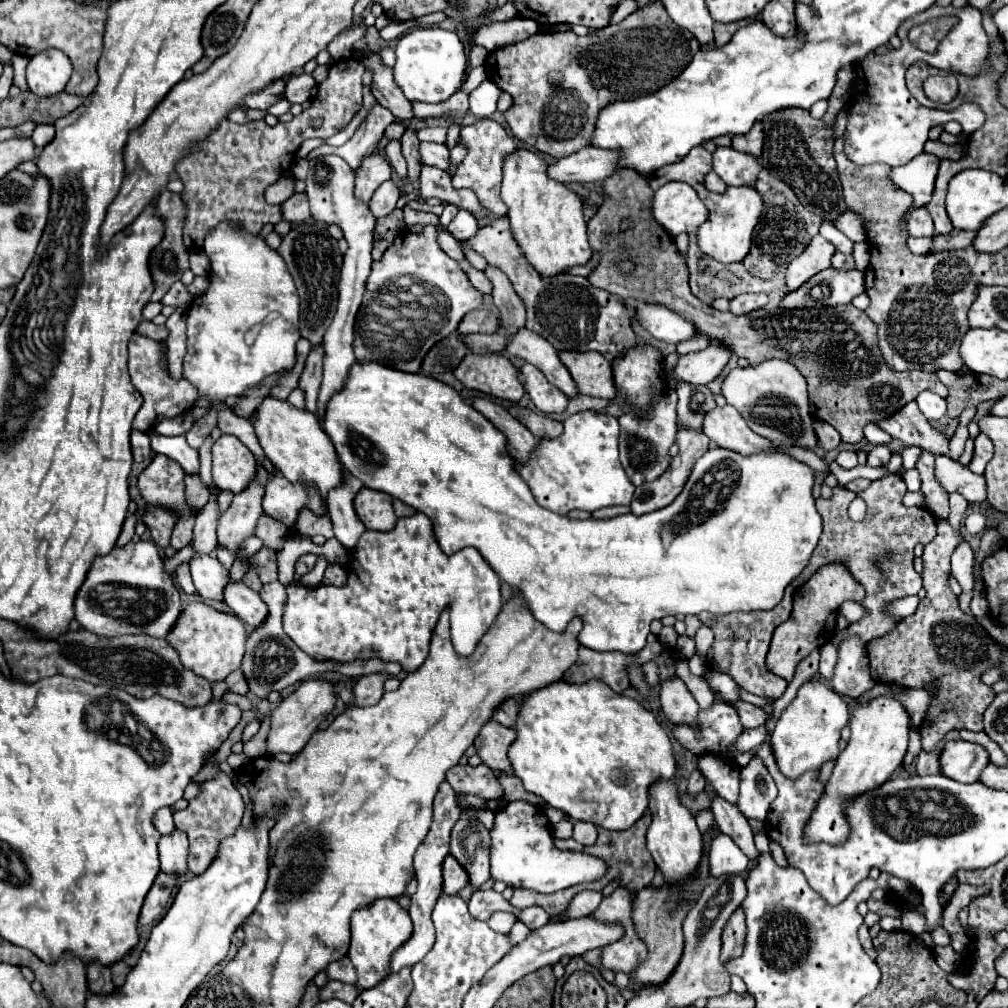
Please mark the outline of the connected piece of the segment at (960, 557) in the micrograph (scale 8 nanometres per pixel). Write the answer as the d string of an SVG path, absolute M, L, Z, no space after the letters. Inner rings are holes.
M962 542L962 544L956 548L956 552L952 554L952 574L954 574L954 578L958 580L958 584L962 586L960 608L962 608L962 612L969 615L972 615L970 602L974 588L972 566L974 566L974 552L972 552L972 548L970 548L968 542Z

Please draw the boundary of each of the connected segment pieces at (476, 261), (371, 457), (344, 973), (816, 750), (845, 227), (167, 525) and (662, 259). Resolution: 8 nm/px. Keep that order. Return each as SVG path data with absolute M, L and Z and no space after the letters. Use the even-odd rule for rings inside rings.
M459 242L461 245L462 251L464 252L467 260L470 264L475 267L477 270L484 272L487 267L486 260L478 255L474 250L465 244L465 242Z
M356 362L350 370L350 376L348 376L348 382L344 386L342 392L338 392L336 396L332 396L332 400L328 402L328 408L326 408L326 416L324 416L324 428L326 428L326 434L328 438L332 440L334 448L336 448L336 454L340 458L340 462L344 464L346 470L350 470L358 480L362 480L362 484L366 488L372 488L372 490L380 490L380 492L386 492L390 494L392 498L398 498L402 500L404 504L416 508L418 512L424 512L432 524L434 524L434 534L436 534L436 540L442 548L442 552L446 556L466 548L466 546L472 546L476 548L482 558L490 564L490 568L506 582L510 584L512 588L516 588L518 592L522 592L532 616L536 620L540 620L546 628L554 630L554 632L564 632L566 626L570 624L570 620L574 616L582 618L583 628L582 632L578 634L578 642L586 648L592 648L596 652L610 652L610 650L618 650L618 652L624 652L624 654L634 654L638 650L642 650L646 646L646 636L648 636L648 626L652 620L656 618L664 618L664 616L676 616L676 614L700 614L700 612L712 612L712 614L730 614L730 612L750 612L750 610L770 610L774 608L780 600L782 600L782 594L784 594L784 588L804 570L804 566L808 564L816 544L818 544L818 538L822 534L822 518L814 506L814 496L812 496L812 486L814 486L814 470L808 468L806 464L794 460L792 456L784 454L782 450L776 450L776 452L756 452L756 454L750 454L750 456L742 456L738 452L732 452L732 450L726 450L726 448L710 448L706 454L702 454L694 468L692 468L692 474L684 486L684 490L678 494L678 498L668 504L666 508L660 508L656 512L650 512L650 514L642 514L642 516L636 516L636 514L620 514L620 516L614 516L614 518L608 518L608 520L596 520L596 518L588 518L588 520L574 520L570 516L558 516L556 512L550 512L548 508L542 508L528 484L520 478L518 470L516 470L516 464L514 464L514 458L508 456L506 452L506 436L494 428L490 424L490 420L486 420L480 412L476 412L470 404L462 402L462 398L458 396L458 392L442 382L438 382L436 378L432 376L424 376L424 374L406 374L406 372L400 372L400 370L394 370L394 368L384 368L382 364L368 364L368 362ZM706 472L714 472L716 480L720 478L720 490L726 490L726 496L724 496L724 502L722 502L722 510L720 512L714 512L712 516L708 516L704 522L700 524L694 524L694 526L686 526L686 528L680 528L674 524L674 518L684 514L688 502L690 502L690 492L692 488L696 486L696 482L702 480L702 476Z
M344 956L336 962L332 962L326 970L328 978L330 980L340 980L340 982L346 982L346 984L356 984L356 970L354 966L350 964L350 960Z
M818 680L806 682L800 686L798 696L790 702L786 710L782 710L780 720L772 732L774 754L780 770L790 776L798 778L808 770L818 770L824 762L834 760L840 754L838 742L840 732L848 724L848 704L838 696L828 684Z
M844 212L836 222L836 228L844 232L852 242L864 242L866 240L866 228L862 224L862 216L856 216L854 212Z
M146 506L146 512L140 520L150 530L150 536L152 536L154 544L158 544L160 548L166 548L170 544L170 534L174 530L174 520L178 520L178 516L174 516L174 512L166 512L164 508Z
M620 170L604 180L604 190L604 204L588 222L590 246L592 250L602 250L602 264L594 270L594 274L590 274L590 284L622 300L652 300L658 304L666 304L670 310L690 318L694 326L710 336L716 344L730 348L730 352L736 356L744 356L752 366L770 358L792 362L810 386L812 416L834 426L840 432L842 442L862 442L862 430L866 424L890 418L894 412L904 408L906 402L914 400L922 390L932 390L942 398L948 396L948 388L932 372L896 372L888 368L878 348L876 324L852 304L804 310L760 308L746 316L734 316L732 312L714 310L712 306L692 296L688 286L686 258L680 256L674 238L662 226L658 226L650 212L654 190L648 186L648 180L634 170ZM624 218L634 220L634 230L618 230ZM606 232L610 236L618 234L618 242L630 246L630 250L626 250L626 254L614 254L618 242L606 242ZM622 258L634 260L632 272L622 272L618 268ZM772 342L804 342L804 352L800 356L790 356L780 348L772 348Z

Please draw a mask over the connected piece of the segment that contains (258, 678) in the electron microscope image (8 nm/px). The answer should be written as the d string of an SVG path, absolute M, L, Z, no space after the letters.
M280 582L264 584L262 590L260 590L260 598L268 604L270 616L266 618L262 628L254 630L248 636L246 654L244 654L244 660L242 660L242 672L248 680L250 690L258 698L266 698L266 694L270 694L272 690L282 692L288 686L294 686L294 684L298 684L306 678L312 678L312 676L322 676L326 672L338 672L338 674L344 674L344 676L362 676L362 674L370 674L370 672L384 672L384 674L388 672L388 674L394 676L394 674L400 672L398 664L384 664L382 660L358 660L358 662L350 662L350 664L312 660L282 630L282 610L284 610L284 602L286 602L286 588Z

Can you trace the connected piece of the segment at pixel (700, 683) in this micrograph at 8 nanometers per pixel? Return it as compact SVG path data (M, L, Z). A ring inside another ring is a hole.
M688 658L676 660L676 674L684 681L700 708L712 706L715 696L702 676L696 676L688 670Z

